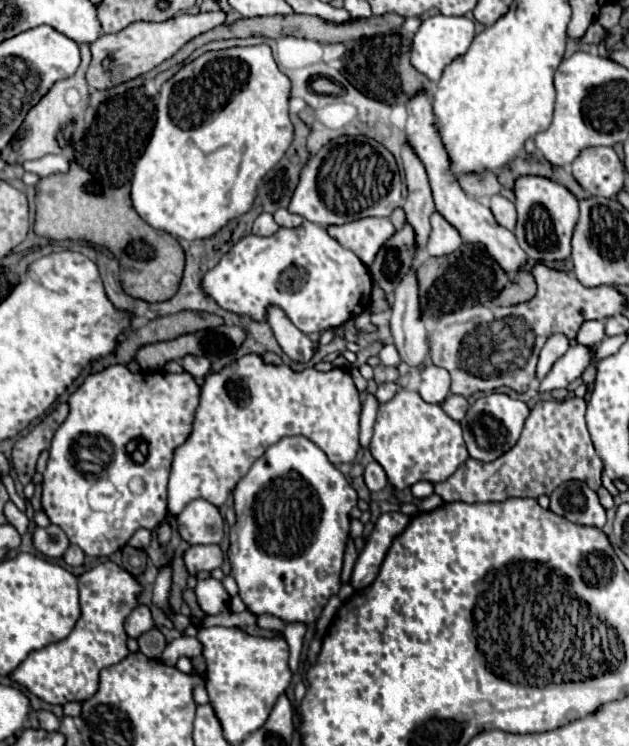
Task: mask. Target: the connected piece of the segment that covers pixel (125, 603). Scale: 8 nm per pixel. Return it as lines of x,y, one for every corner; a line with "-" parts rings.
103,562
79,576
79,600
81,618
77,620
73,632
61,640
45,646
43,650
31,652
11,674
9,680
25,686
35,696
49,704
67,704
71,700
83,702
97,692
99,672
111,664
121,662
129,650
125,646
127,634
123,622
129,612
137,606
137,596
141,592
139,582
123,572
115,562

